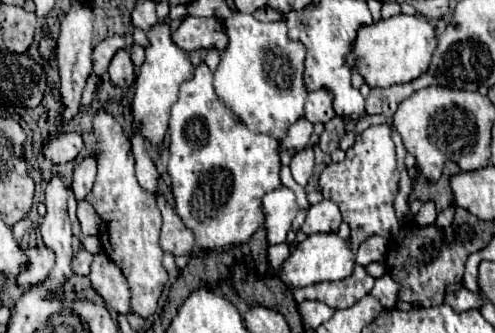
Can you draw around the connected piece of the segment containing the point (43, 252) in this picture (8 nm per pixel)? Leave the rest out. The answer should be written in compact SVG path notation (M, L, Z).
M46 245L40 247L32 247L26 251L28 259L30 259L30 267L26 271L22 271L22 275L16 277L18 285L36 285L42 283L48 273L54 267L54 253L52 249L48 249Z

